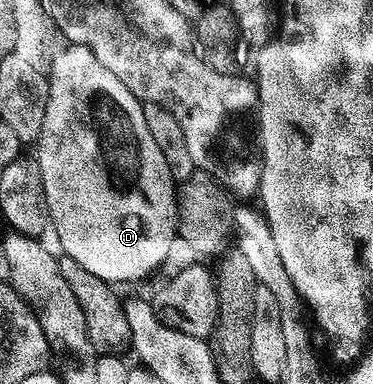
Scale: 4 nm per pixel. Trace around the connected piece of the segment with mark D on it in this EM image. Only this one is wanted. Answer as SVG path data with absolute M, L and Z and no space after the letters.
M66 46L57 55L56 61L52 64L48 73L48 102L44 110L44 122L36 141L36 159L40 178L44 186L44 198L46 199L46 214L49 227L54 228L54 236L58 239L61 255L72 258L72 262L80 262L88 274L96 274L96 278L105 280L111 286L126 284L129 280L142 280L145 276L150 276L166 259L170 256L170 247L176 241L176 229L178 226L178 197L176 195L175 181L170 178L168 164L164 162L164 154L160 154L160 146L148 134L148 126L144 122L143 103L136 99L132 90L116 78L109 70L104 70L101 62L96 62L96 58L86 48L81 46Z

